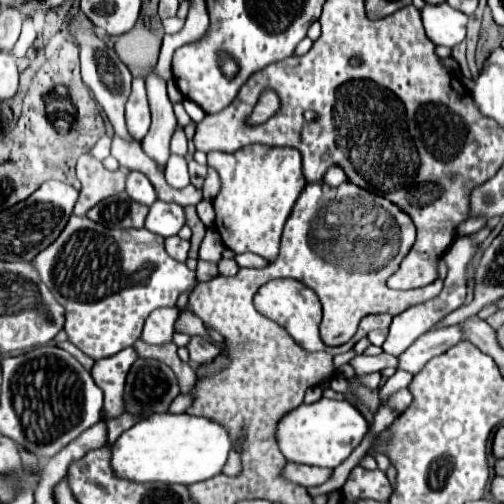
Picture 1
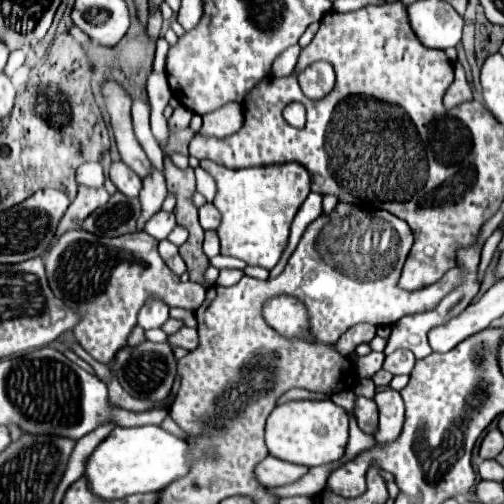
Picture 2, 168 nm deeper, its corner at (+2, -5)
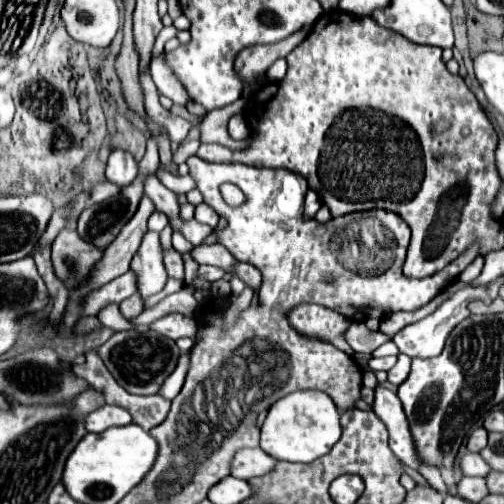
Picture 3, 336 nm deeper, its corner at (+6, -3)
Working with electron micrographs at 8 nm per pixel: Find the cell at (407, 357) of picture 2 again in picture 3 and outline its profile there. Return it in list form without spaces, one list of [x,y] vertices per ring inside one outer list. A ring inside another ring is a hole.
[[[478,286],[478,288],[462,288],[458,290],[452,298],[444,300],[436,312],[432,312],[430,316],[426,316],[424,320],[420,322],[414,322],[414,324],[408,324],[406,328],[402,328],[396,336],[394,336],[394,342],[396,346],[400,348],[402,354],[410,356],[410,358],[432,358],[432,356],[438,356],[444,348],[444,342],[448,338],[448,334],[452,332],[452,326],[456,326],[458,322],[462,322],[464,318],[470,316],[470,312],[466,310],[466,306],[472,302],[472,300],[482,300],[486,304],[490,304],[490,298],[486,294],[486,288],[484,286]]]

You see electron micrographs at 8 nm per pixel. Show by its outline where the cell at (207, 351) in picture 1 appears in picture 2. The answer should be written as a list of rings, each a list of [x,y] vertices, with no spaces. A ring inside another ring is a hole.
[[[184,326],[184,328],[180,328],[176,334],[168,336],[168,344],[170,344],[170,346],[180,346],[180,348],[192,352],[192,350],[198,348],[200,338],[198,338],[198,332],[196,332],[194,328]]]

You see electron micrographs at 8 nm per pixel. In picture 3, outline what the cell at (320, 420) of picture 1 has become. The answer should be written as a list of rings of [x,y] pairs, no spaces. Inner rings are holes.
[[[300,390],[272,404],[260,430],[260,448],[276,460],[314,462],[332,450],[340,440],[340,434],[340,410],[328,394],[318,390]]]

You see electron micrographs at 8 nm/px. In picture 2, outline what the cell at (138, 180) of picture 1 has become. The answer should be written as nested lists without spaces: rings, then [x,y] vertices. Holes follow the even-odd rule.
[[[114,162],[112,164],[112,168],[110,168],[110,180],[114,182],[114,186],[124,196],[138,198],[138,194],[142,190],[142,178],[136,176],[136,172],[132,172],[124,162]]]

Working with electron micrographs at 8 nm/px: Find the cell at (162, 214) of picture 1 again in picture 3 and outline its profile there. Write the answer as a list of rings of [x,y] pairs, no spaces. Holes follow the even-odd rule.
[[[152,212],[152,216],[148,218],[148,230],[154,230],[154,232],[162,232],[168,224],[168,216],[162,214],[162,212]]]

